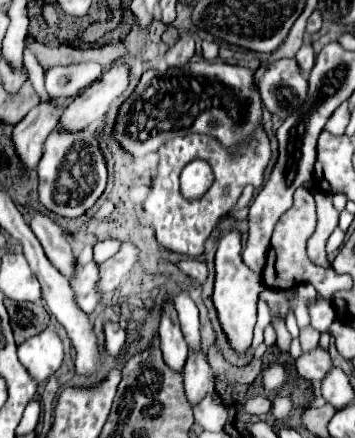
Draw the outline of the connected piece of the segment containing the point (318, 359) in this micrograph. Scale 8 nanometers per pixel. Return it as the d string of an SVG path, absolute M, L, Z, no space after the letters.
M318 346L310 352L304 352L300 358L296 358L294 368L306 380L322 380L326 376L326 372L332 368L330 354L328 354L328 350Z

